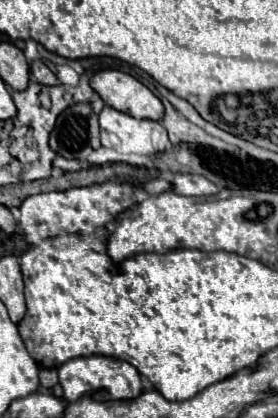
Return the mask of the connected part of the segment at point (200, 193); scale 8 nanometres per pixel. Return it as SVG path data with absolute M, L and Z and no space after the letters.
M175 175L171 185L175 193L193 195L193 197L209 197L209 195L217 195L219 191L219 187L203 175Z

